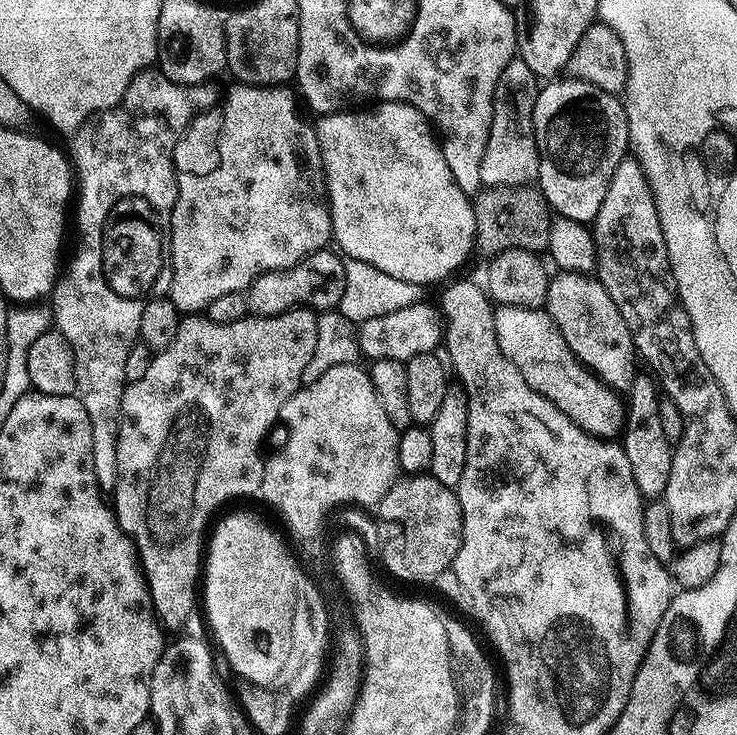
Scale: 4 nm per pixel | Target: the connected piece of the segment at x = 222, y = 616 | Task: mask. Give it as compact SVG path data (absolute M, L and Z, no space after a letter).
M240 510L240 512L232 512L229 514L228 517L225 518L225 520L217 519L215 521L214 527L211 529L210 532L210 539L207 541L206 544L206 555L203 557L202 560L202 608L204 604L204 616L206 619L208 619L208 624L210 627L212 627L212 636L211 639L214 641L216 639L215 647L218 649L220 647L220 652L222 655L224 655L224 660L226 663L229 664L230 667L233 668L234 671L237 672L238 675L241 676L241 681L247 682L249 685L261 685L261 686L272 686L277 683L276 681L276 668L282 667L282 662L284 660L284 652L283 652L283 641L285 638L287 638L290 634L290 609L291 609L291 585L288 582L288 567L286 566L286 561L284 560L284 557L279 554L278 552L274 551L272 546L269 545L268 539L266 538L266 534L263 533L262 529L260 529L260 524L255 524L252 519L248 516L247 511Z

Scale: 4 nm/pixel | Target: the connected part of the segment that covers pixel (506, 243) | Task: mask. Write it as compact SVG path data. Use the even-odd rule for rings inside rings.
M523 184L522 186L502 186L501 188L485 187L476 193L472 200L474 210L474 226L476 227L477 253L481 252L484 258L497 256L500 252L521 248L540 254L547 249L550 242L550 226L554 217L551 208L548 207L548 199L544 197L539 187Z

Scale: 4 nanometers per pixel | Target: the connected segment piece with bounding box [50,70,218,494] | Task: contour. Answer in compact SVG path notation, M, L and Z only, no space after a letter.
M158 70L142 71L132 79L130 86L126 90L126 94L120 99L120 103L117 104L115 108L111 108L108 112L101 112L100 115L93 116L90 120L85 120L84 125L76 131L70 140L70 143L72 143L72 148L70 147L70 159L75 175L78 177L78 195L74 200L76 249L73 250L72 257L70 257L69 260L67 257L66 267L63 269L62 275L57 279L56 285L52 287L50 293L50 307L55 331L60 332L62 338L66 338L66 342L70 342L70 350L74 350L74 374L76 375L75 395L80 398L82 406L86 408L87 417L90 418L90 431L93 439L94 474L96 475L96 481L98 482L100 491L104 494L112 494L116 491L116 479L118 478L118 438L116 435L118 434L118 426L120 425L122 394L128 384L125 375L126 356L130 354L131 348L138 342L138 337L140 335L140 319L142 318L142 310L144 309L144 305L139 299L120 297L104 280L101 239L103 238L105 217L114 204L124 196L137 196L138 198L145 199L146 202L152 204L157 213L171 213L174 202L176 201L176 195L178 194L178 173L175 168L175 162L172 161L172 151L174 150L175 143L178 142L179 135L182 134L185 126L187 126L195 116L199 115L200 112L217 107L218 96L216 100L216 86L217 85L212 82L206 84L175 84L167 80Z

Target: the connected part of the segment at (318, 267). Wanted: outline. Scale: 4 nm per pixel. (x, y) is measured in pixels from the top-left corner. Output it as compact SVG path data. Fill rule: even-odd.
M332 250L315 252L294 266L270 270L254 278L254 282L246 289L248 311L254 316L273 316L291 308L310 308L323 314L327 308L339 309L342 290L346 290L344 260Z

